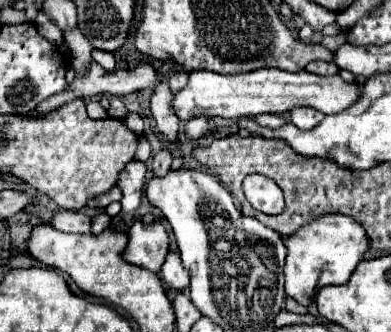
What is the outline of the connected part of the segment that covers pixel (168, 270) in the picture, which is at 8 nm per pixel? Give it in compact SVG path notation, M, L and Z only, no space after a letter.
M169 252L163 266L161 266L161 276L165 280L165 284L171 290L183 290L189 286L189 274L181 264L181 258L177 252Z

